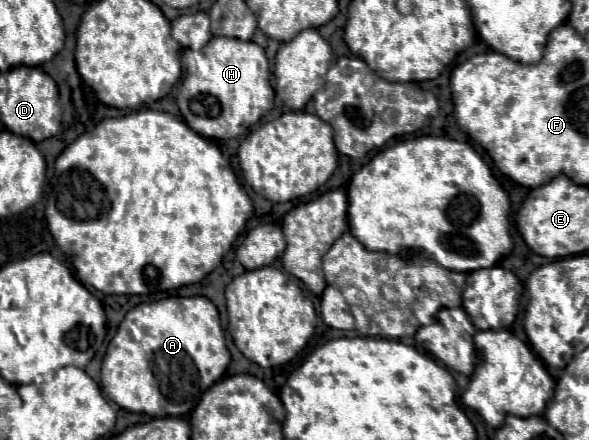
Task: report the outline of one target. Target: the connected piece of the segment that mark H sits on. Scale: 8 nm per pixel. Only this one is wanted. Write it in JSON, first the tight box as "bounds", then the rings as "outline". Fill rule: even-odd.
{"bounds":[178,38,274,140],"outline":[[[212,38],[202,50],[184,50],[178,106],[188,126],[206,138],[228,140],[248,132],[248,128],[274,106],[274,90],[270,86],[270,62],[264,48],[238,38]],[[202,98],[216,98],[220,102],[220,114],[192,114],[188,102]]]}

